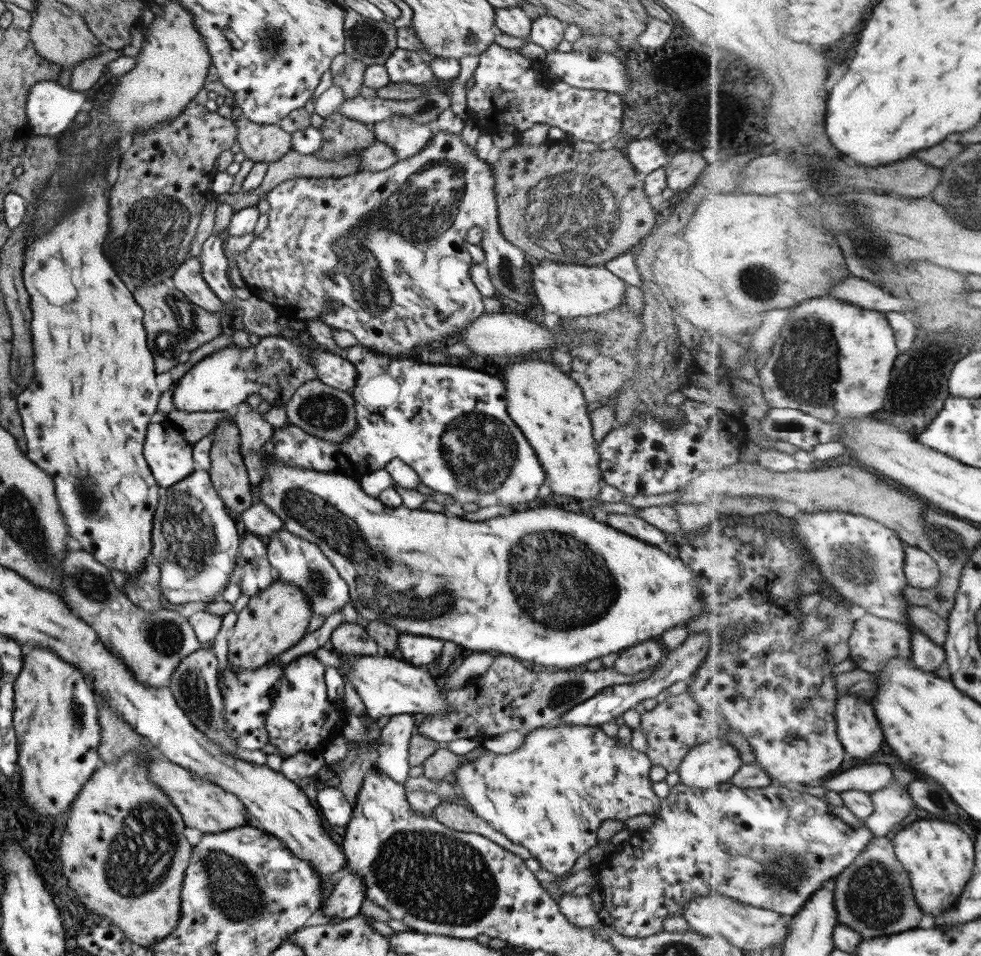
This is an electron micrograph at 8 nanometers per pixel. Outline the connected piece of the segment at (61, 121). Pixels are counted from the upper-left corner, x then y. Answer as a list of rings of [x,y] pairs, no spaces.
[[[41,80],[30,89],[25,112],[36,135],[56,137],[69,128],[86,104],[86,92]]]

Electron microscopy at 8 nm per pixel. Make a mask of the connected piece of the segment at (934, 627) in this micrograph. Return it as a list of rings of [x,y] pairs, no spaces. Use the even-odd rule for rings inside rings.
[[[914,606],[908,610],[909,620],[917,626],[921,632],[934,639],[940,646],[944,647],[949,639],[950,619],[944,619],[936,614],[932,608]]]

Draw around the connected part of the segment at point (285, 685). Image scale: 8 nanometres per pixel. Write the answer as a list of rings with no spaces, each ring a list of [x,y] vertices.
[[[310,652],[289,662],[275,686],[275,697],[266,713],[269,744],[277,748],[277,755],[283,760],[299,752],[323,752],[343,732],[346,721],[344,710],[328,698],[325,666],[313,654]]]

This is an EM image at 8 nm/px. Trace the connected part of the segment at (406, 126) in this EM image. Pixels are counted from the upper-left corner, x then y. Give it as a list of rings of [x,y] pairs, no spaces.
[[[404,115],[374,125],[375,138],[393,148],[398,161],[412,158],[421,152],[433,137],[431,124],[418,123]]]

